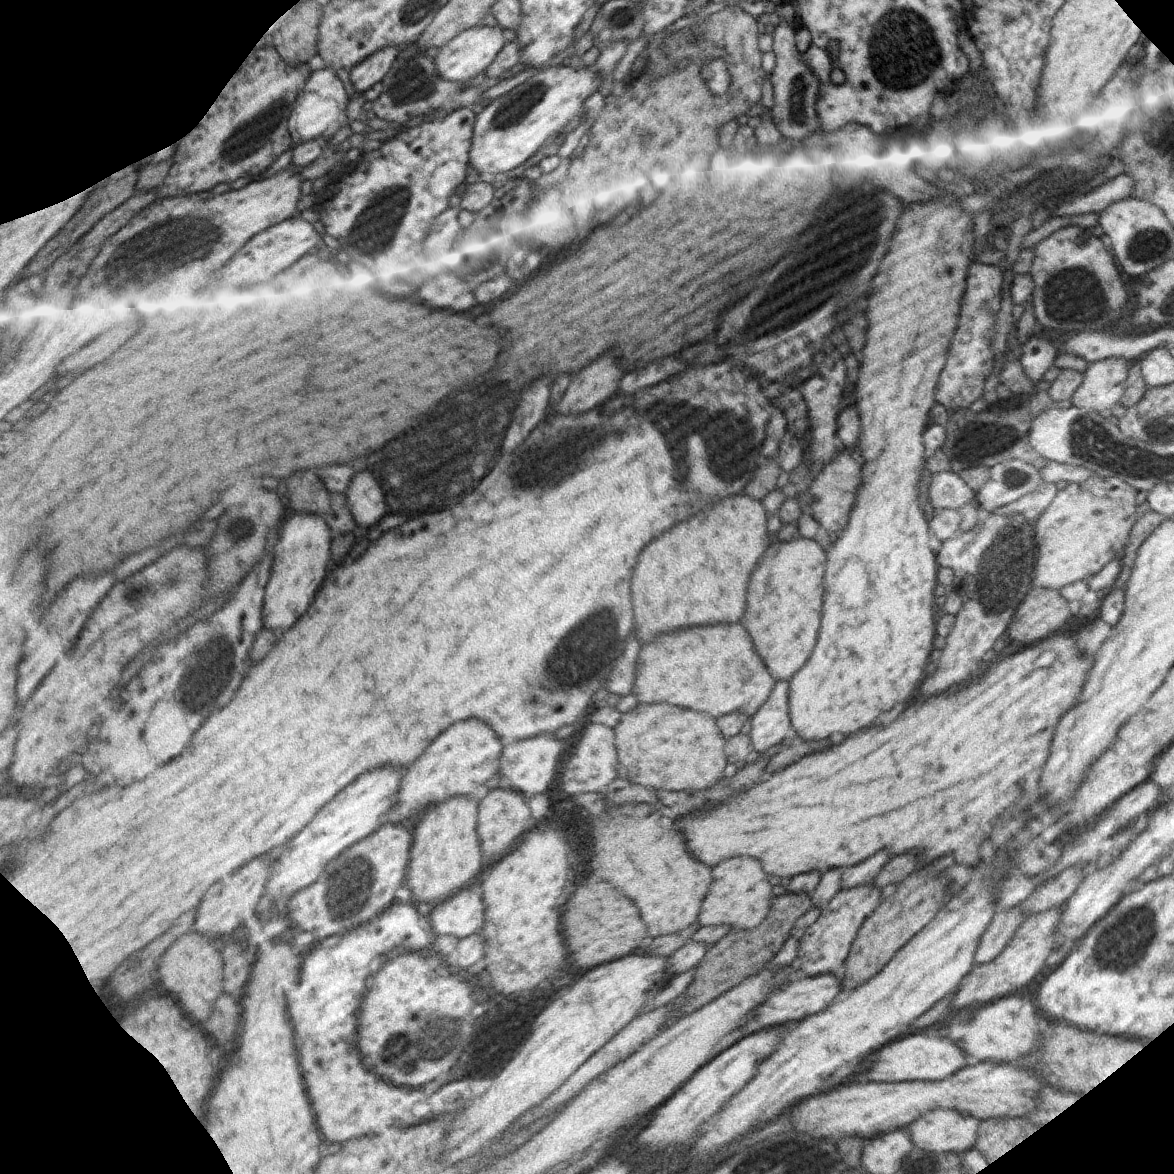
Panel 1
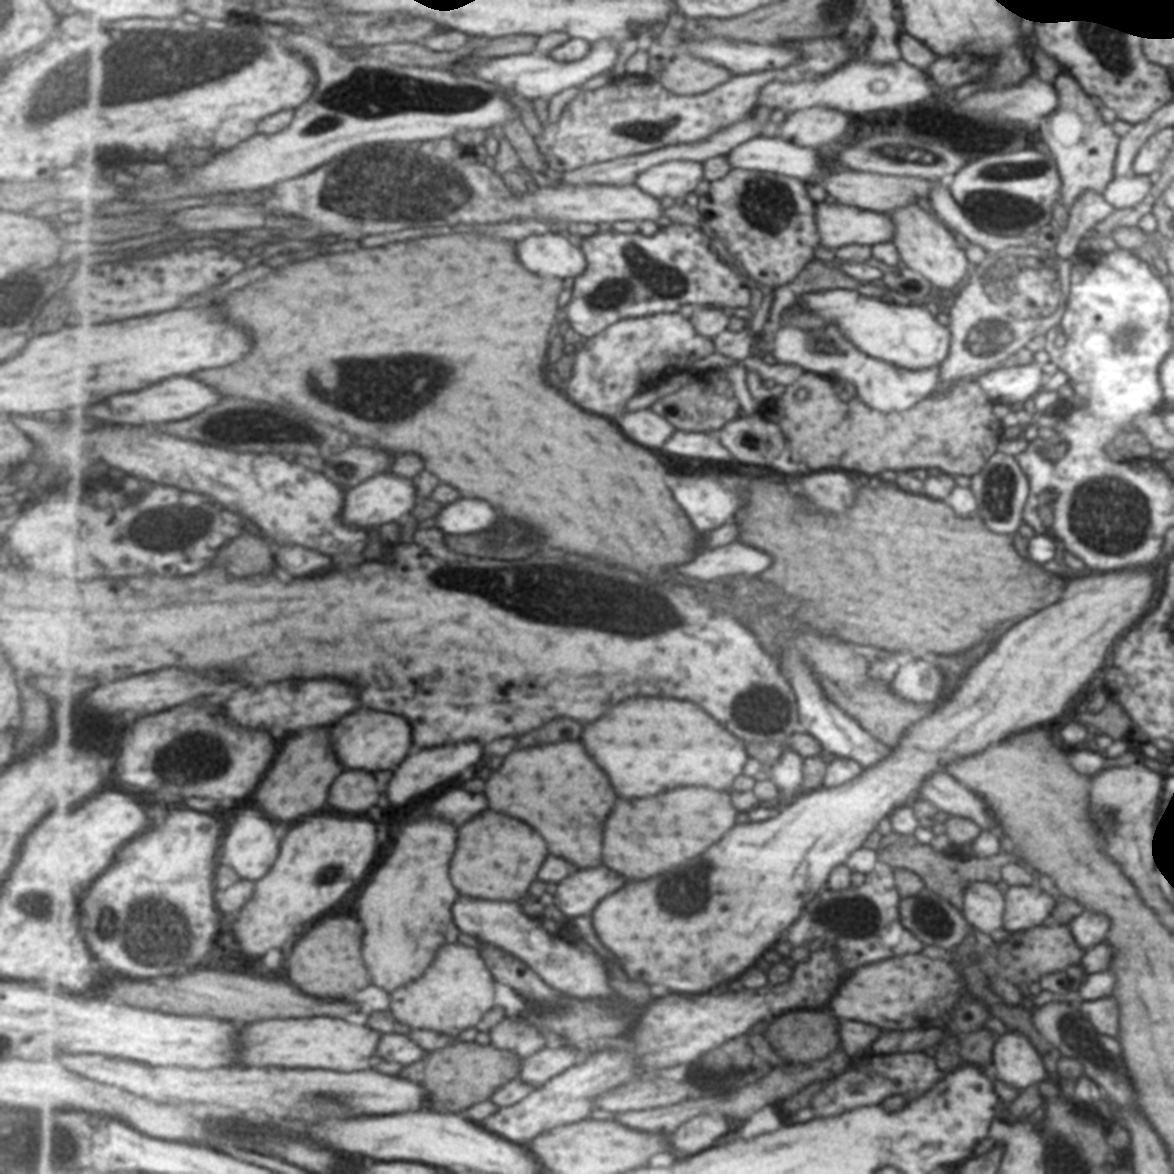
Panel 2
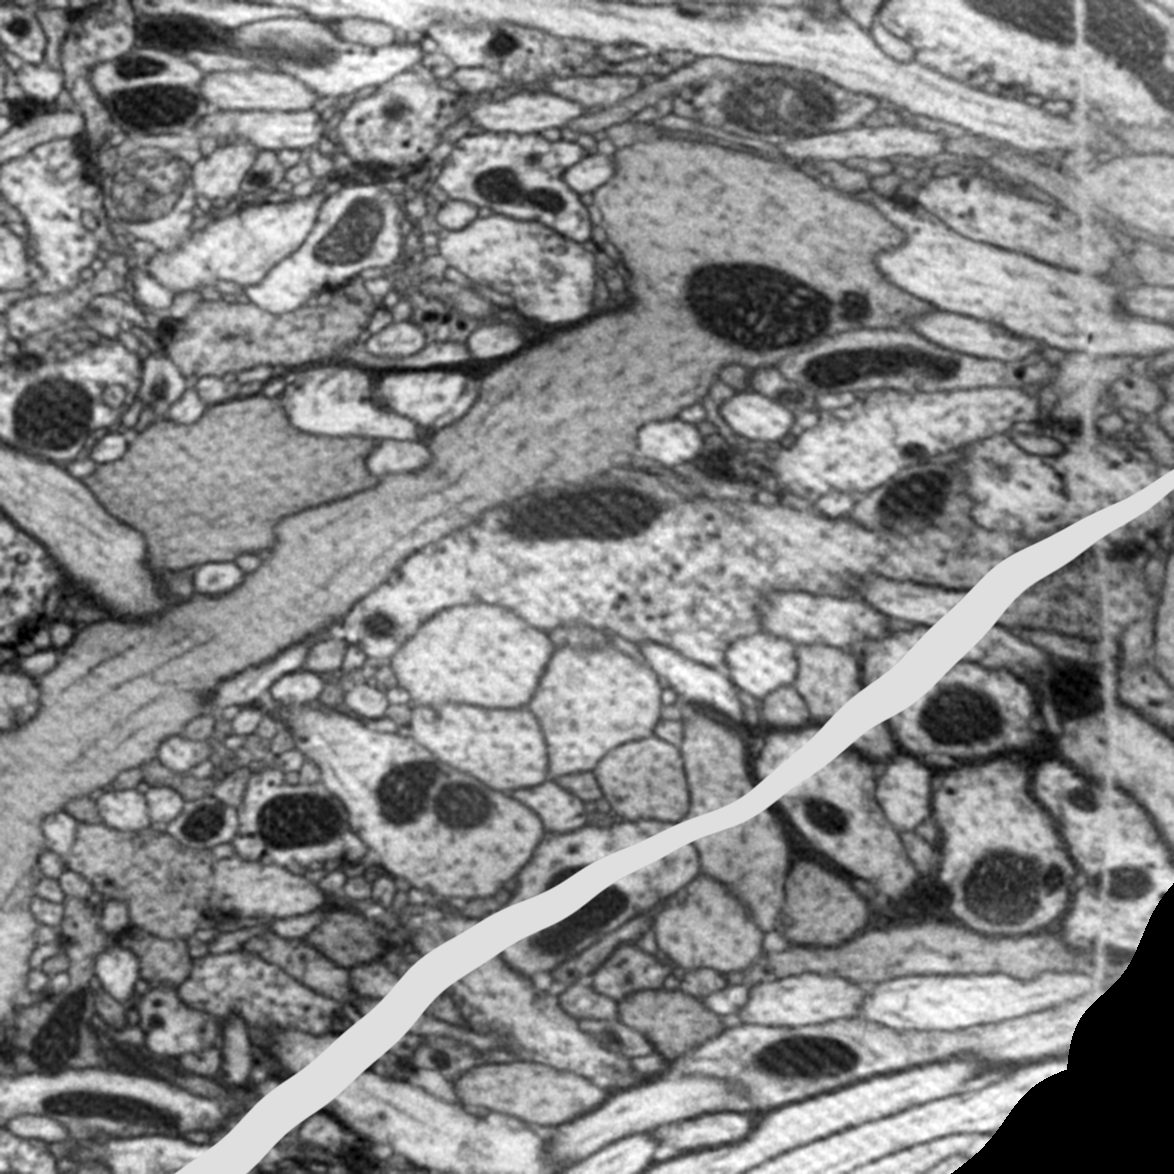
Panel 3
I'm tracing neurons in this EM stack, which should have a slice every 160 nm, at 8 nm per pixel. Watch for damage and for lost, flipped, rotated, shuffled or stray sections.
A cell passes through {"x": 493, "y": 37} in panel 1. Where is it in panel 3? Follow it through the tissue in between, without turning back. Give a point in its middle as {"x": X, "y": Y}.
{"x": 271, "y": 130}

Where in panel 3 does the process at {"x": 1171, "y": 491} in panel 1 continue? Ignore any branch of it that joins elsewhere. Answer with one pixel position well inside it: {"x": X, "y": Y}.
{"x": 118, "y": 969}

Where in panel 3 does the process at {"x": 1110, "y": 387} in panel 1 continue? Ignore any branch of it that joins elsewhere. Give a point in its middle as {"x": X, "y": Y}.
{"x": 127, "y": 810}

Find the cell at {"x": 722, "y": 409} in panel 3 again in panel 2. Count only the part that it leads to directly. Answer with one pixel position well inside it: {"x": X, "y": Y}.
{"x": 382, "y": 499}

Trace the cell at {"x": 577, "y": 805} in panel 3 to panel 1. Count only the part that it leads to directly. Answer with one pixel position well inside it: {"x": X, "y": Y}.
{"x": 770, "y": 724}

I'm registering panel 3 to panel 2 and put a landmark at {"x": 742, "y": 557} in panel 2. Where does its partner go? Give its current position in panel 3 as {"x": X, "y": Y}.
{"x": 409, "y": 462}

